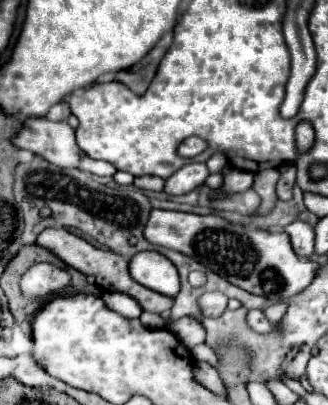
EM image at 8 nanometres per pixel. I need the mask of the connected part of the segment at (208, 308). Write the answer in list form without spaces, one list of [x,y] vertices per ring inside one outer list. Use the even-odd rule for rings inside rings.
[[[208,292],[208,294],[202,294],[198,302],[200,302],[202,316],[206,316],[206,318],[218,318],[218,316],[224,314],[228,298],[224,294],[220,294],[220,292]]]

